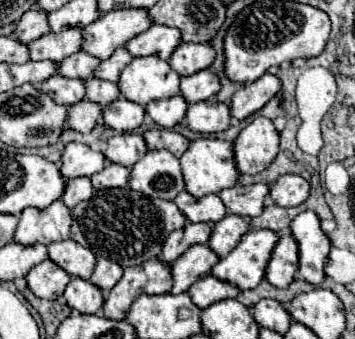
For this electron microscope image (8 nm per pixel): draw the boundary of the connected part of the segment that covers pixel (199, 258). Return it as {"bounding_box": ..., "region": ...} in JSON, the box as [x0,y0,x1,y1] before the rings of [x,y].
{"bounding_box":[171,245,219,295],"region":[[[193,245],[189,247],[171,267],[173,267],[173,295],[185,293],[195,281],[211,275],[213,265],[219,261],[217,253],[211,251],[209,245]]]}

